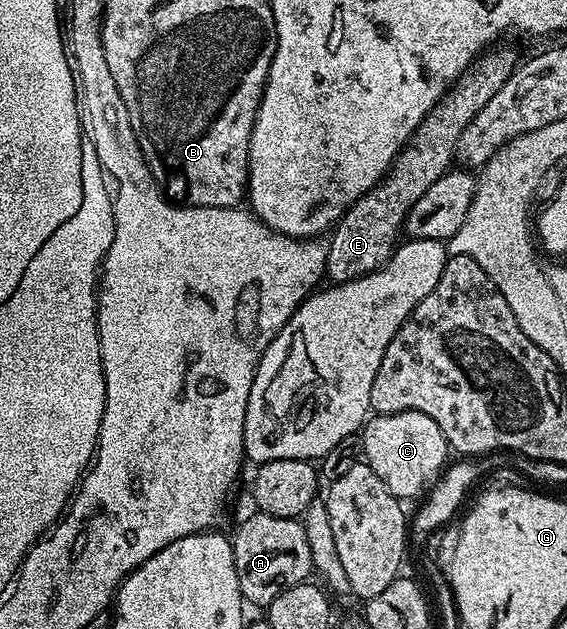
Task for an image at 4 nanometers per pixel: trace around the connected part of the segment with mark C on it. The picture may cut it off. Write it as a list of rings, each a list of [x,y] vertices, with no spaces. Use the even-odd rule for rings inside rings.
[[[421,411],[381,413],[372,416],[361,430],[362,460],[389,492],[400,499],[422,498],[440,480],[449,461],[447,453],[449,446],[441,427],[429,415],[421,415]]]

